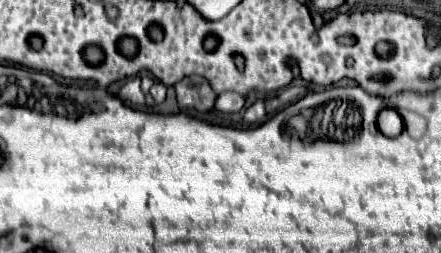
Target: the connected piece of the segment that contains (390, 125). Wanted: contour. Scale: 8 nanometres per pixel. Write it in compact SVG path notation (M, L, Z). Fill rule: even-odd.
M385 108L385 110L379 112L377 126L389 138L395 138L395 136L399 136L399 132L403 132L403 120L401 120L401 116L395 110L389 110L389 108Z

